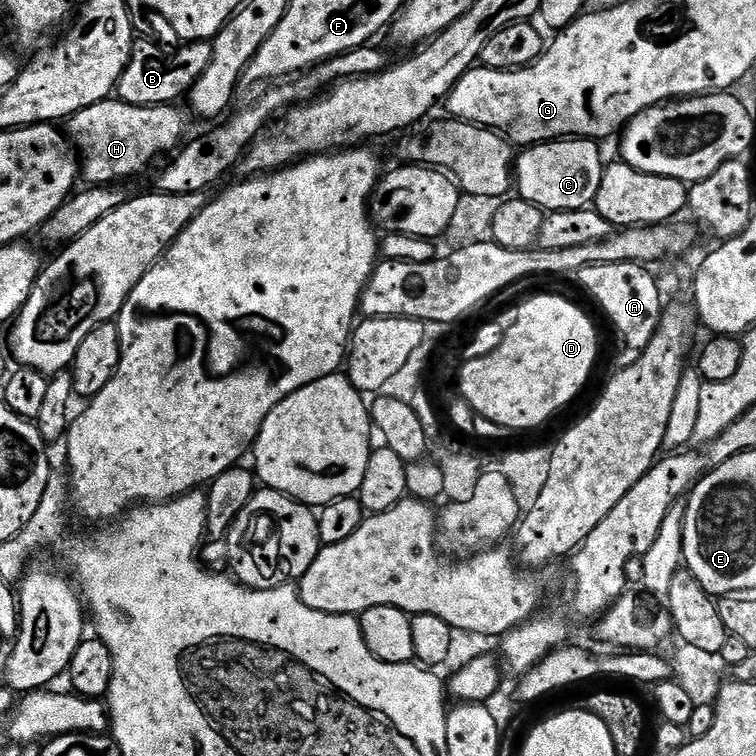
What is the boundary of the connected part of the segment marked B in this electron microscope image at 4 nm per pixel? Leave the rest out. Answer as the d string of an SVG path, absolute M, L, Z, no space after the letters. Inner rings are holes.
M137 39L132 46L130 60L120 81L116 84L115 95L134 106L170 104L179 101L190 92L194 82L210 66L212 46L207 40L194 40L181 43L180 48L163 48L148 40Z

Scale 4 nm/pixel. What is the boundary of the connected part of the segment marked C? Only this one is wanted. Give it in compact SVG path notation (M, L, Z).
M583 138L547 140L544 144L525 147L521 151L524 153L521 156L519 153L514 160L514 188L519 199L544 209L545 213L593 207L596 203L598 186L602 186L602 174L606 167L606 159L604 160L603 154L600 153L600 148L601 145L597 141Z

